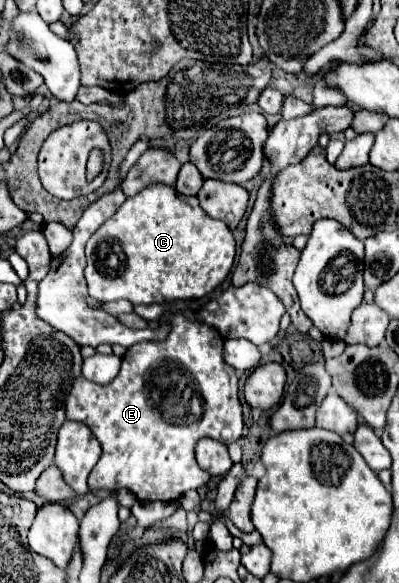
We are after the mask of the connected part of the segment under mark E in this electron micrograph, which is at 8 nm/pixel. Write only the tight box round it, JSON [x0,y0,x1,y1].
[65,312,243,502]

